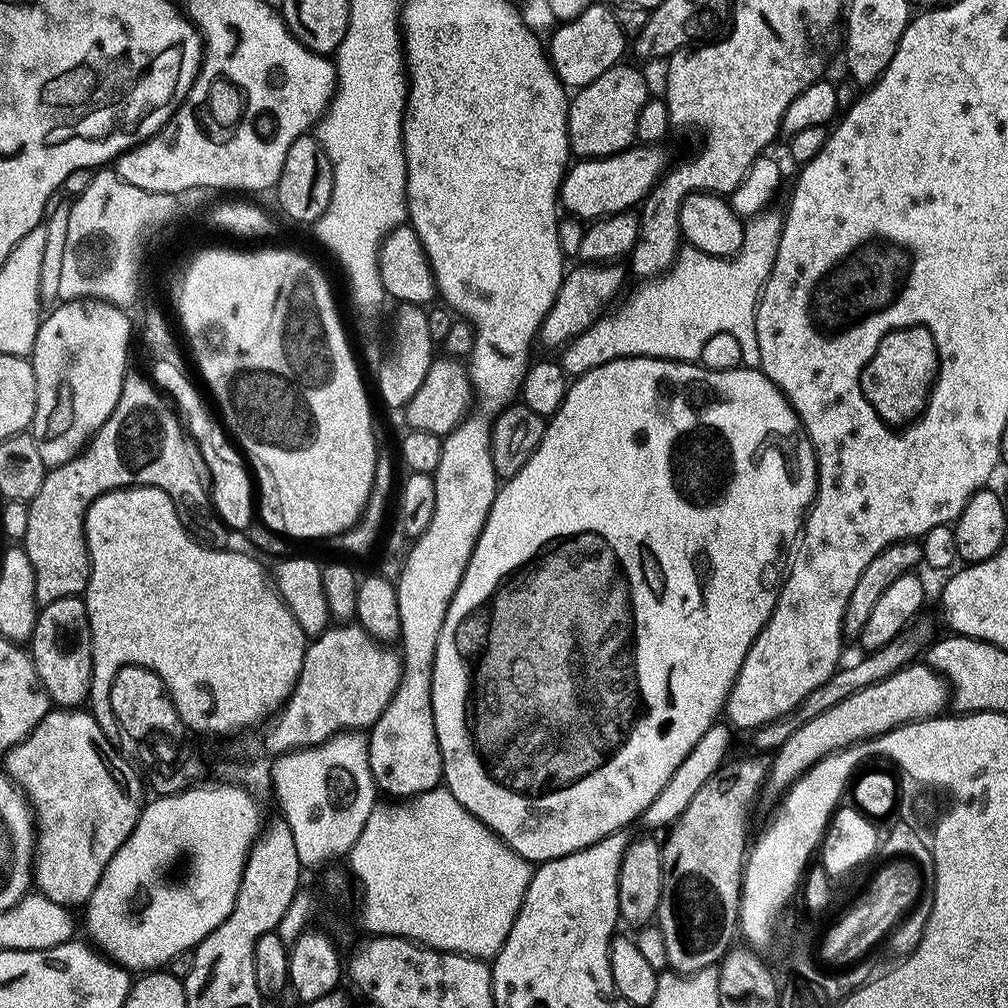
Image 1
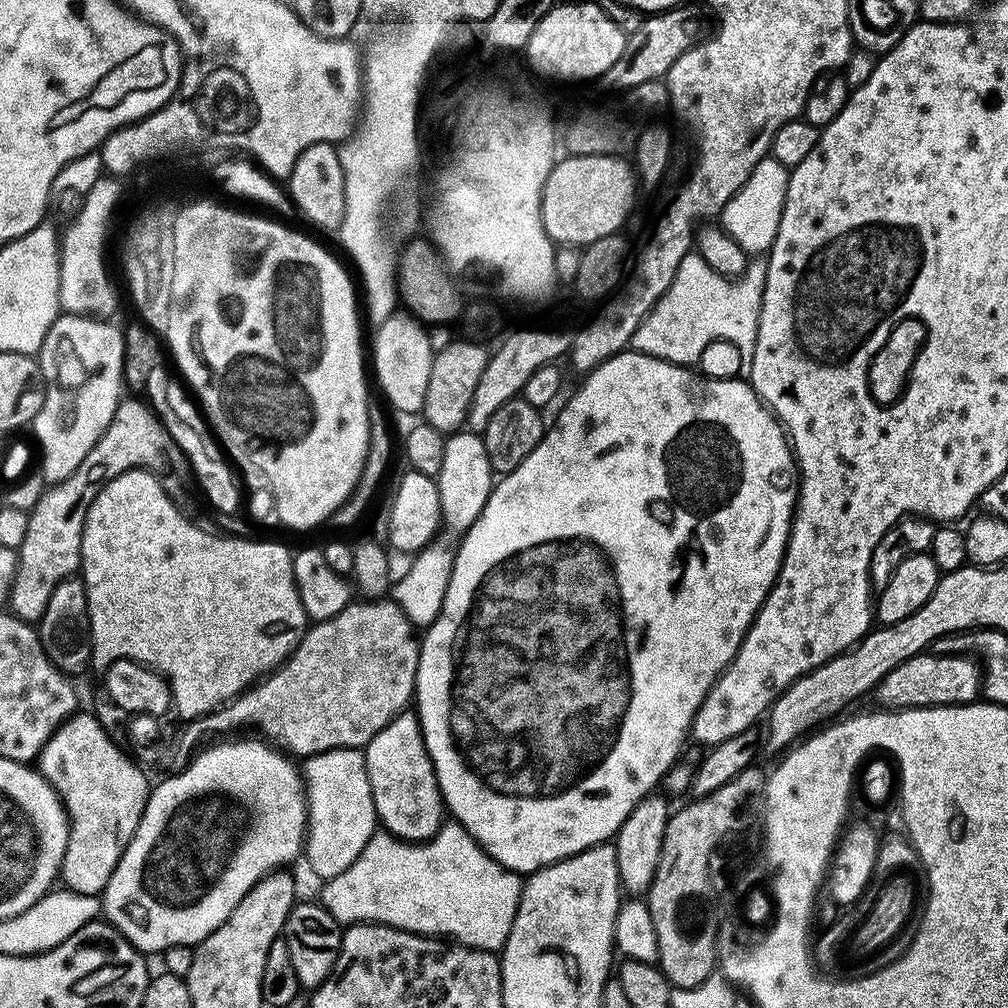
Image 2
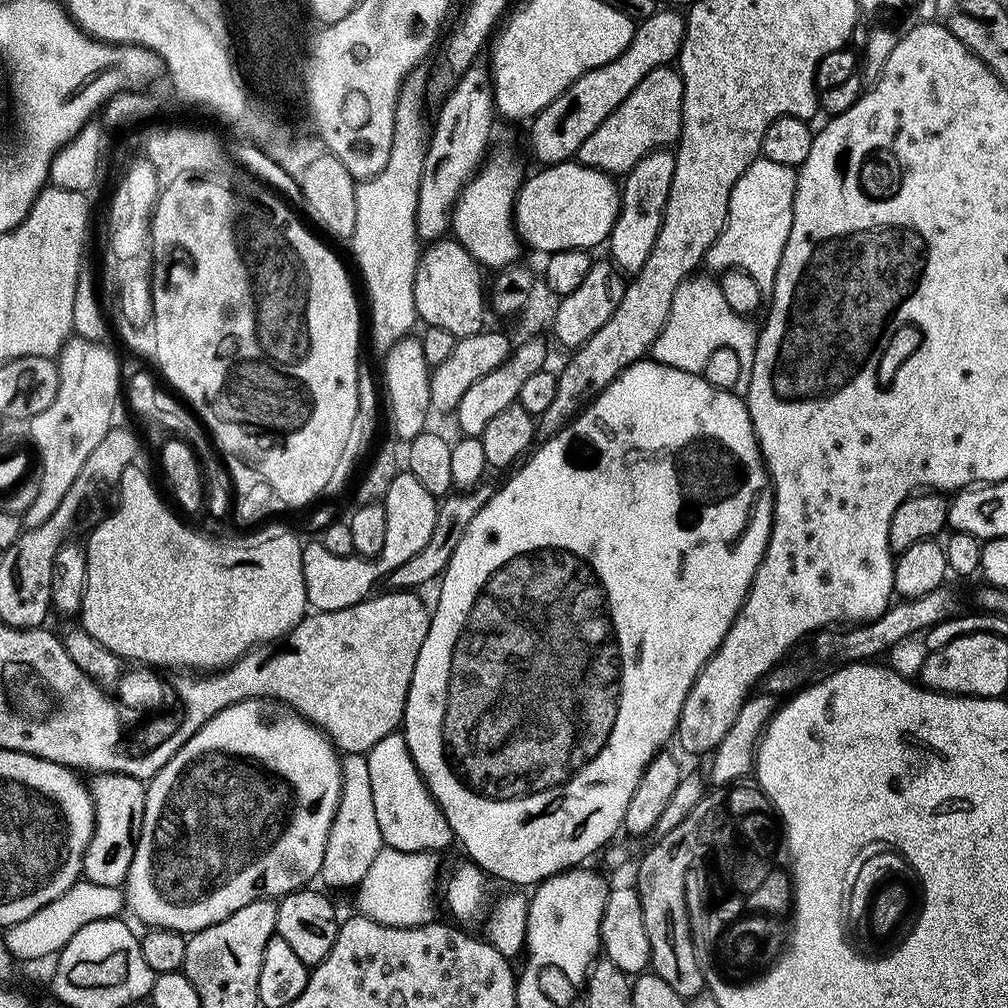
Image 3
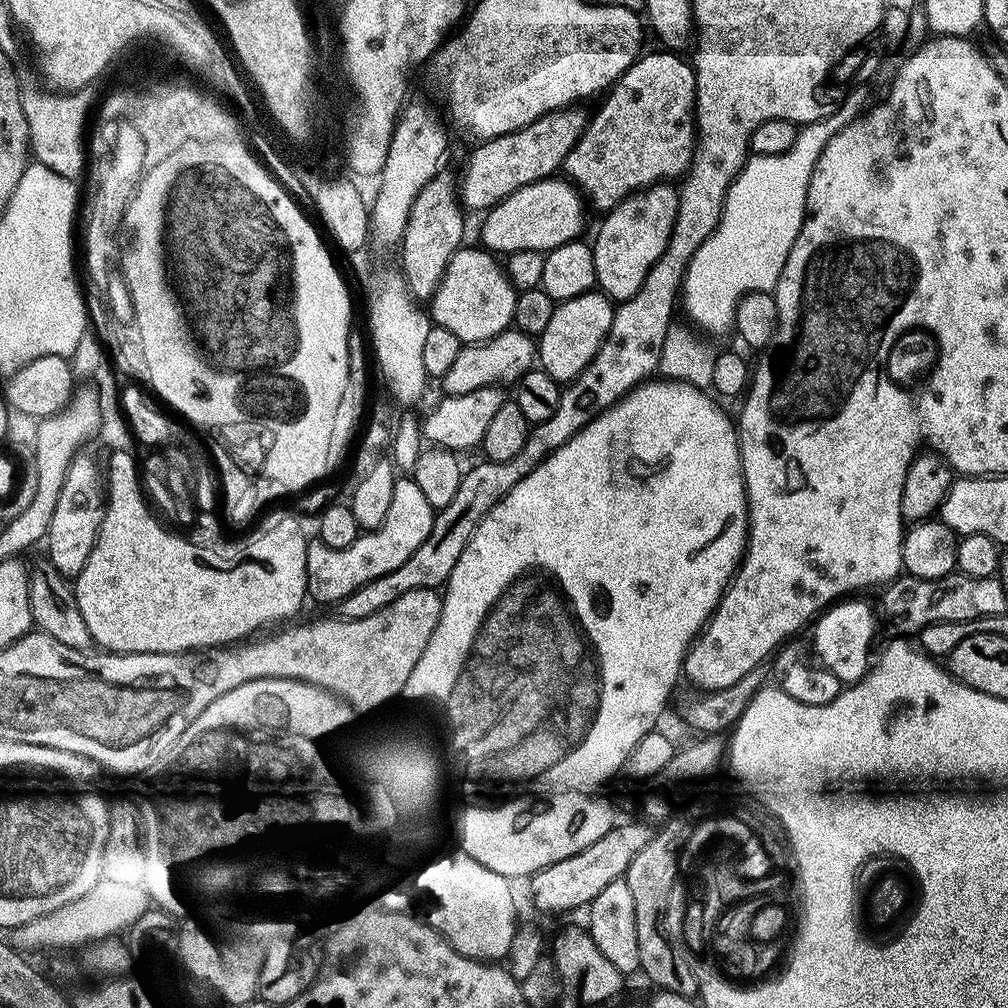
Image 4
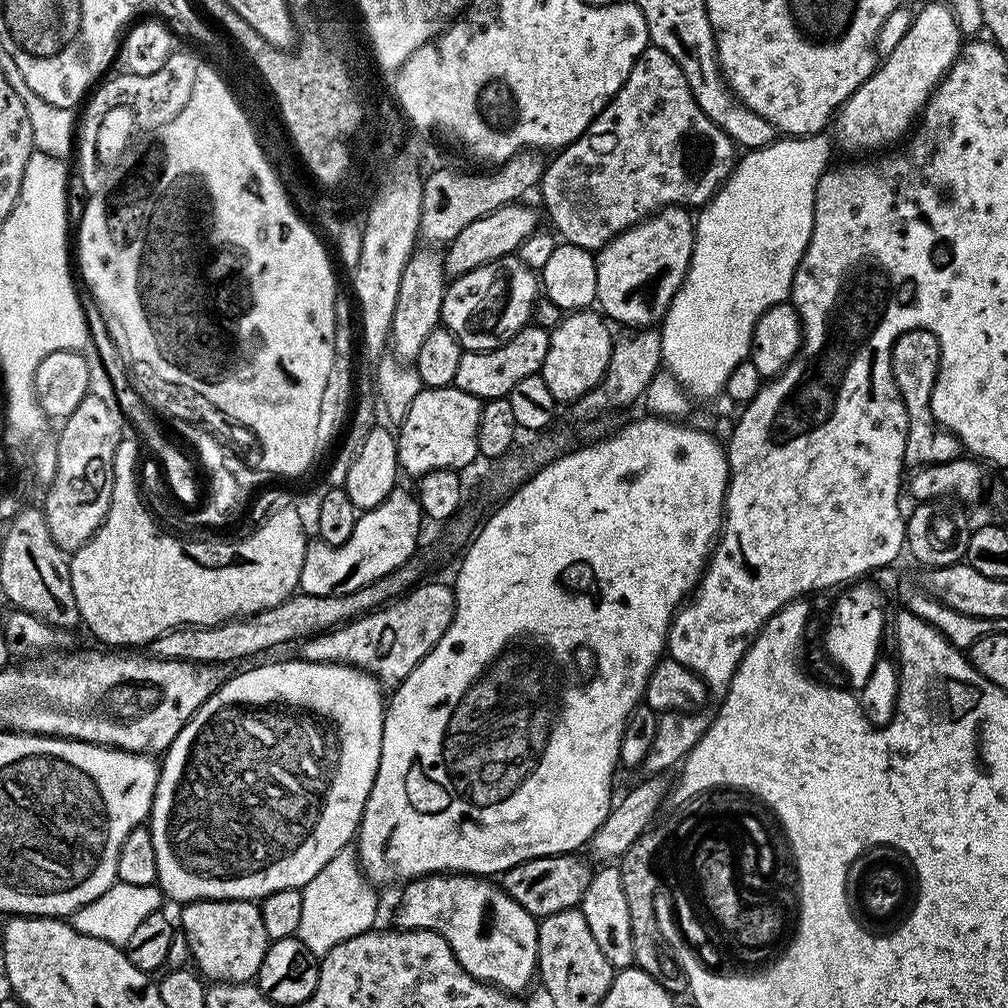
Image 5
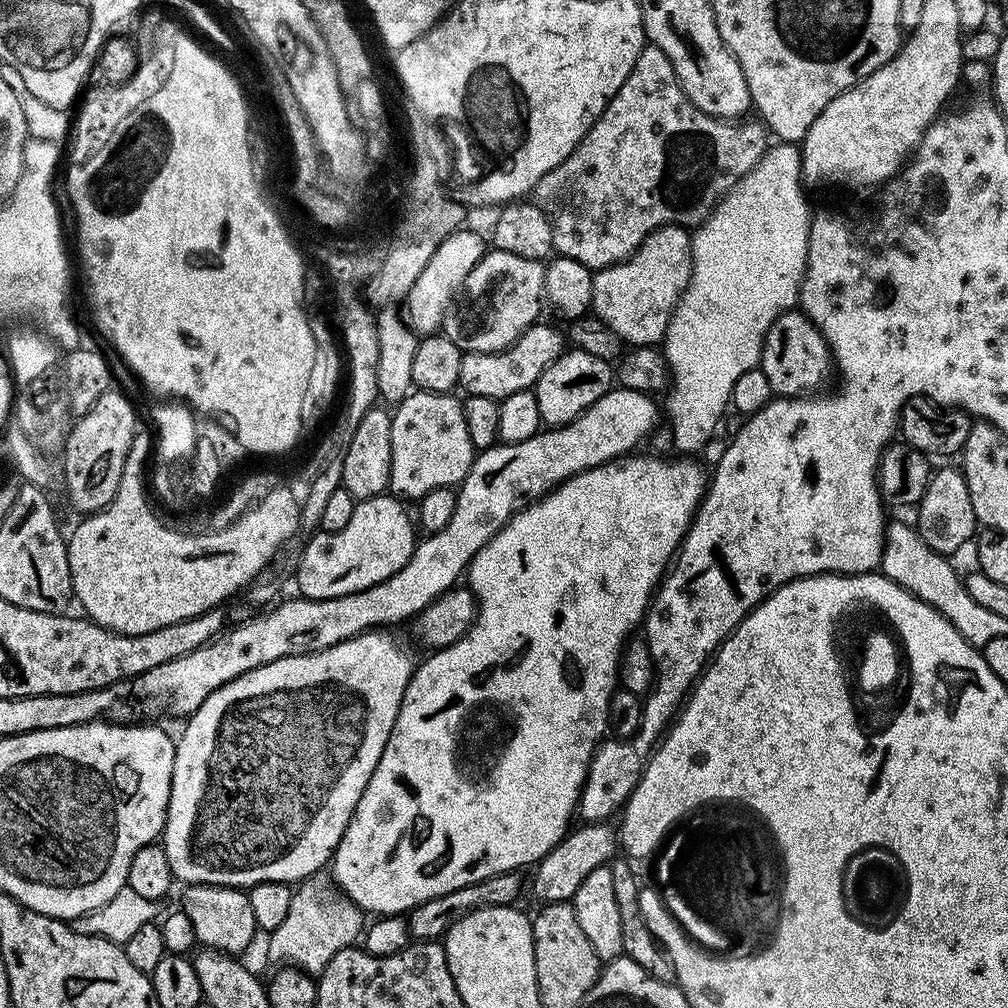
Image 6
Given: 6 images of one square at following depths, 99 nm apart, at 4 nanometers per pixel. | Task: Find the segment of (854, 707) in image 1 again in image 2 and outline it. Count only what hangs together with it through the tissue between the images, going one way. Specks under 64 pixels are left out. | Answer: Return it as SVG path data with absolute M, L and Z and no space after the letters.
M931 650L906 658L874 689L877 705L888 710L897 708L941 708L951 704L970 704L982 692L982 668L968 654L937 654Z

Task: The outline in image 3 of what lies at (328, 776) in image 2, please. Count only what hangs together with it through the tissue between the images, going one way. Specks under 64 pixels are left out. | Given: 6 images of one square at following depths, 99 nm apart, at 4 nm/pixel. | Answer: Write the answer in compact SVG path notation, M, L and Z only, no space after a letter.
M352 758L343 765L342 787L340 790L340 804L336 807L336 816L332 819L330 834L324 851L324 861L320 867L319 879L325 880L332 888L348 888L359 885L361 878L370 870L370 862L378 858L381 848L385 847L382 838L382 830L378 830L378 814L374 814L374 798L370 790L370 778L368 777L368 762L364 758Z

